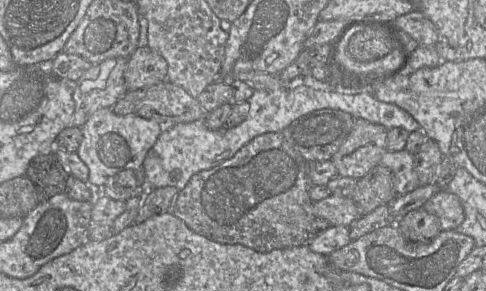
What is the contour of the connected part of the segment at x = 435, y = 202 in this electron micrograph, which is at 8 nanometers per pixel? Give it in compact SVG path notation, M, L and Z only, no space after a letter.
M444 190L428 199L422 208L439 220L441 231L456 230L465 218L459 198Z

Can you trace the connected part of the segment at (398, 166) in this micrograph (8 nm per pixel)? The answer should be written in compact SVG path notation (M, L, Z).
M406 149L385 152L379 165L391 171L393 188L397 196L407 194L419 187L419 180L414 169L414 155Z

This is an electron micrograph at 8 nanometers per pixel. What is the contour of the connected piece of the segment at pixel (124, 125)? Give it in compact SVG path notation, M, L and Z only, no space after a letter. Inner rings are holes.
M101 108L91 115L81 129L83 137L77 154L89 169L89 177L85 183L94 188L94 191L103 191L110 176L126 169L141 172L145 157L164 126L138 115L119 116L112 108Z

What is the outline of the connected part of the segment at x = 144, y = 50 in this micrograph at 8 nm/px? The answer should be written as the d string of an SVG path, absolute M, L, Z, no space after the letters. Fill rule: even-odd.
M149 46L138 47L128 59L124 71L128 91L153 86L167 80L166 60Z

